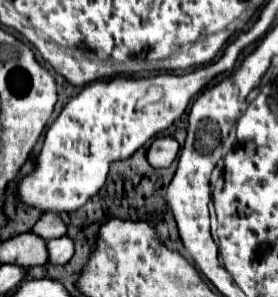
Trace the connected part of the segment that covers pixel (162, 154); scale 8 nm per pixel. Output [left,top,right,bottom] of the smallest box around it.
[147,137,179,169]

